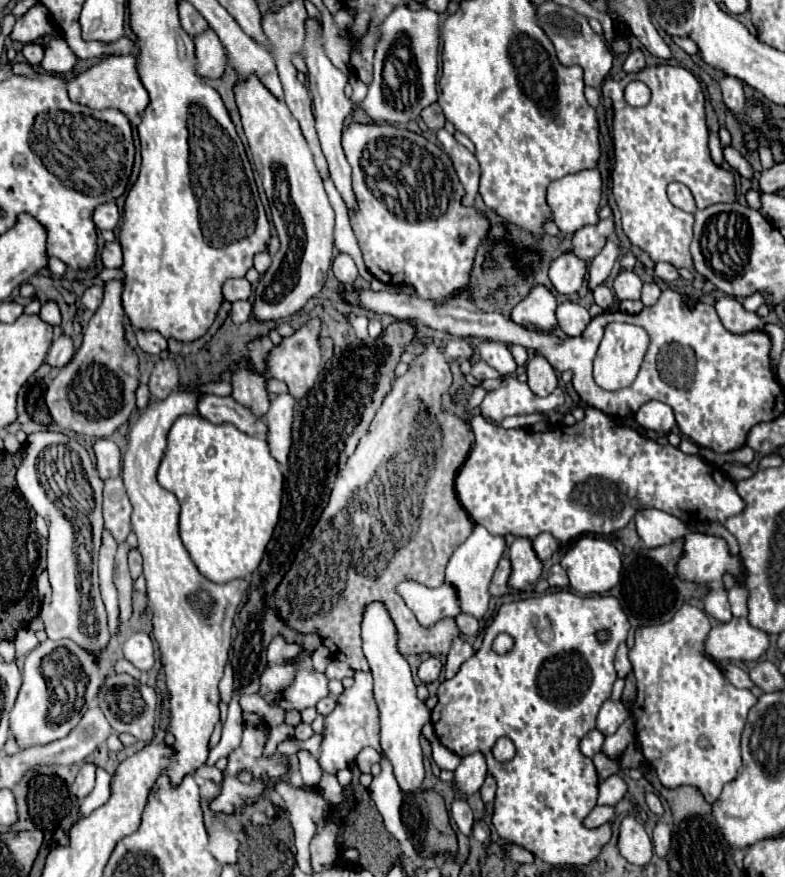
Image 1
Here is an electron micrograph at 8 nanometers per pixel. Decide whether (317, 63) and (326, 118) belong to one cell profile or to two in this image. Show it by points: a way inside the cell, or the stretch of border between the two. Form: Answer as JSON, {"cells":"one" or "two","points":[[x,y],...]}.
{"cells":"one","points":[[324,89]]}

